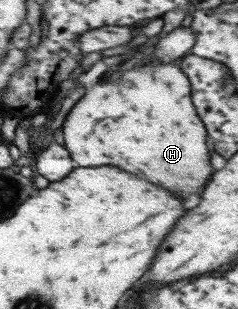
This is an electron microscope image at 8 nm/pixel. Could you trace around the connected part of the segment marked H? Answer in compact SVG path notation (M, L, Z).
M136 52L134 58L106 70L106 76L94 82L86 94L70 108L62 122L66 131L66 150L78 166L112 164L130 174L146 174L152 184L160 184L178 198L196 194L212 174L210 152L206 146L206 132L190 102L187 76L174 64L146 64L150 52Z

